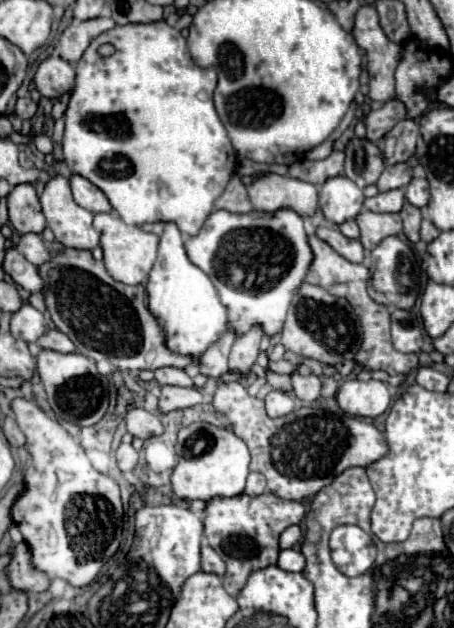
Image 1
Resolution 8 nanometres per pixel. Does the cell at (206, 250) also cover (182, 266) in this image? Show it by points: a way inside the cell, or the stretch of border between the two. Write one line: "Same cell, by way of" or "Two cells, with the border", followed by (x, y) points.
Two cells, with the border (185, 238), (185, 250), (189, 260), (211, 277), (211, 280), (213, 280), (214, 285), (217, 287), (218, 297), (223, 305)

